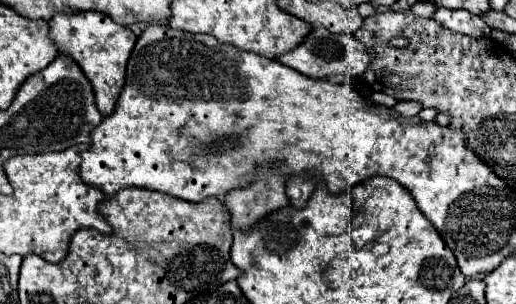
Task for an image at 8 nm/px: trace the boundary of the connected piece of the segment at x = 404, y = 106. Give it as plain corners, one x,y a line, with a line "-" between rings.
402,100
402,102
398,102
398,104
394,106
394,110
396,110
400,116
410,118
410,116
416,116
416,114
422,110
422,104
420,104
420,102
414,102
414,100

